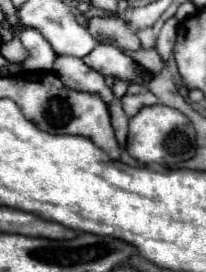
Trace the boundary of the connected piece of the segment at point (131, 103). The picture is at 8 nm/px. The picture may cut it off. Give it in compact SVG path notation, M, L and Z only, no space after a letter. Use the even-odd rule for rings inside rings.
M145 91L145 93L139 93L139 95L121 97L121 107L123 107L127 117L133 117L133 115L137 115L137 111L141 111L141 107L155 105L155 103L159 103L159 99L151 91Z

